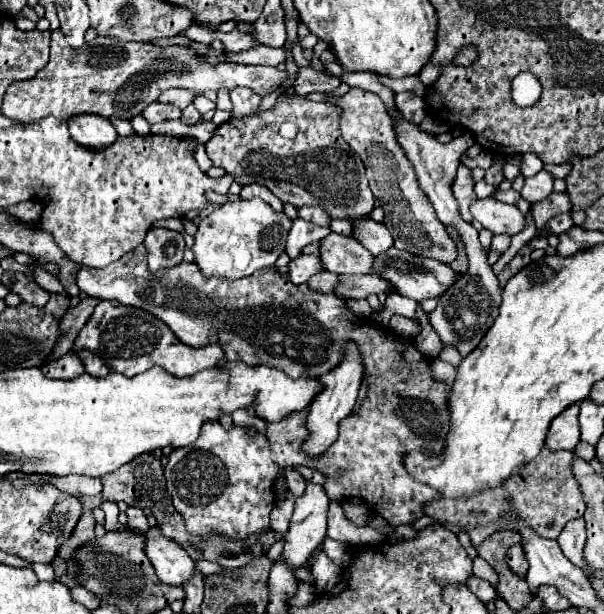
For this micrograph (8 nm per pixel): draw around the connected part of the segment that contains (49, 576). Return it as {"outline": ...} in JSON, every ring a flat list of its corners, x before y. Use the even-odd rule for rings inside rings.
{"outline":[[34,563,33,570,39,580,49,582,54,580,54,568,50,564]]}

